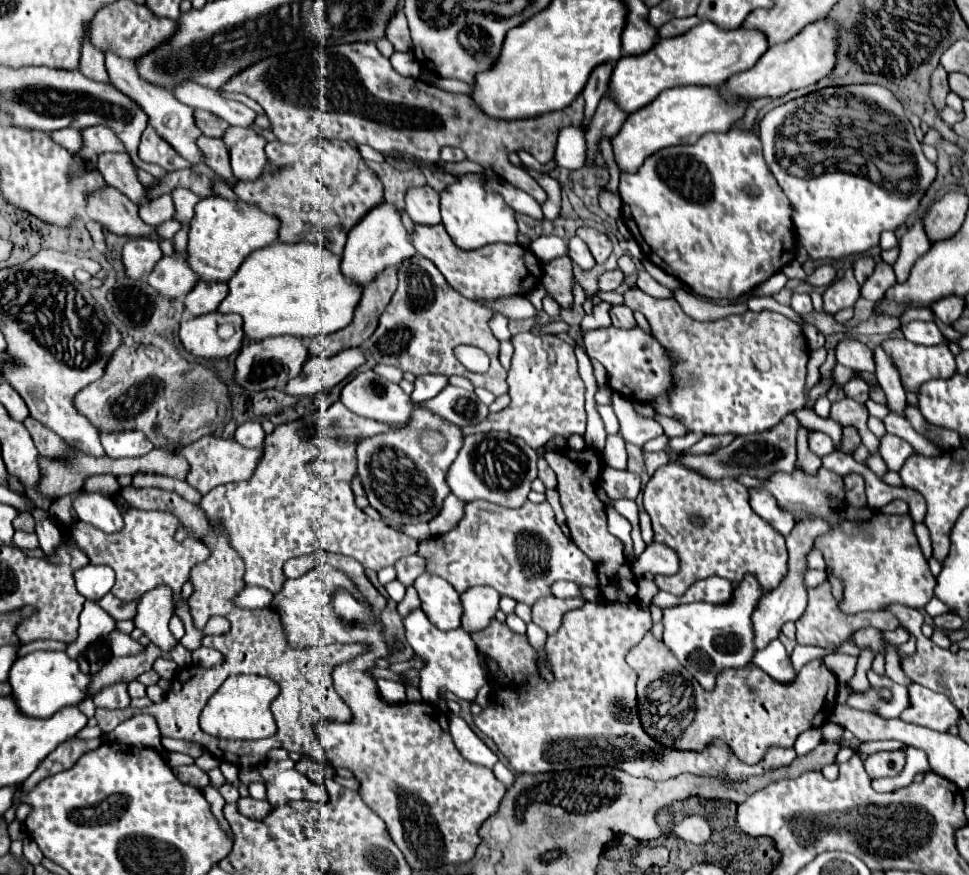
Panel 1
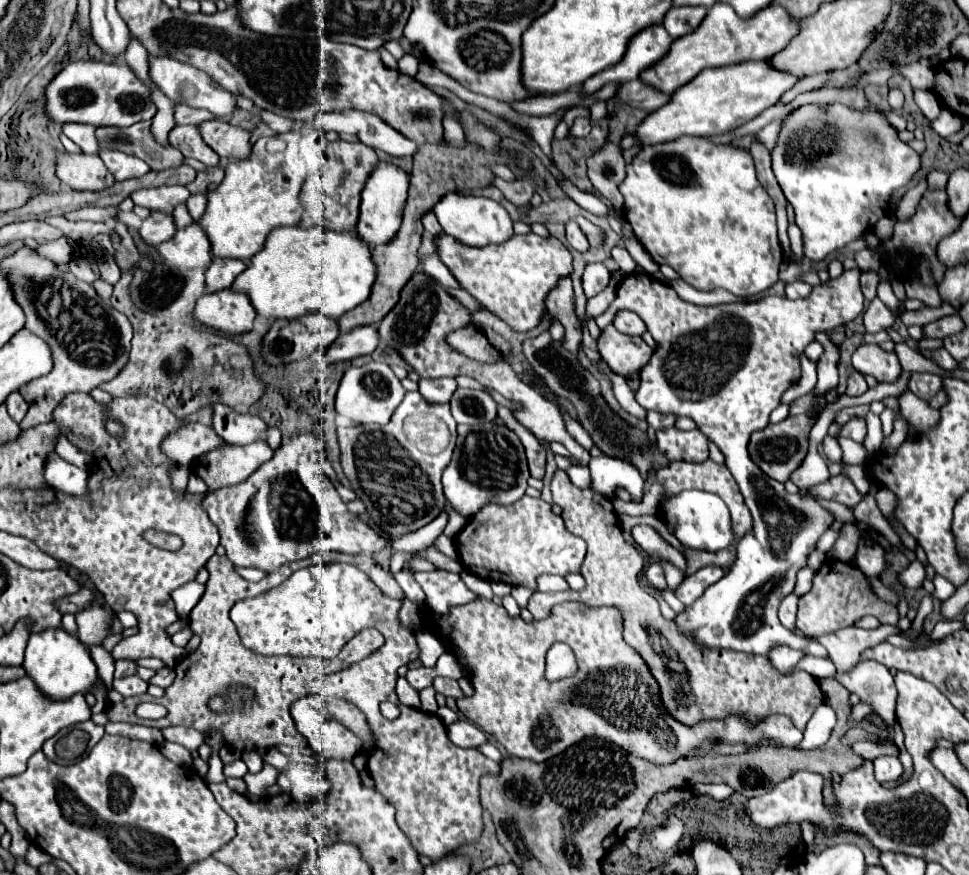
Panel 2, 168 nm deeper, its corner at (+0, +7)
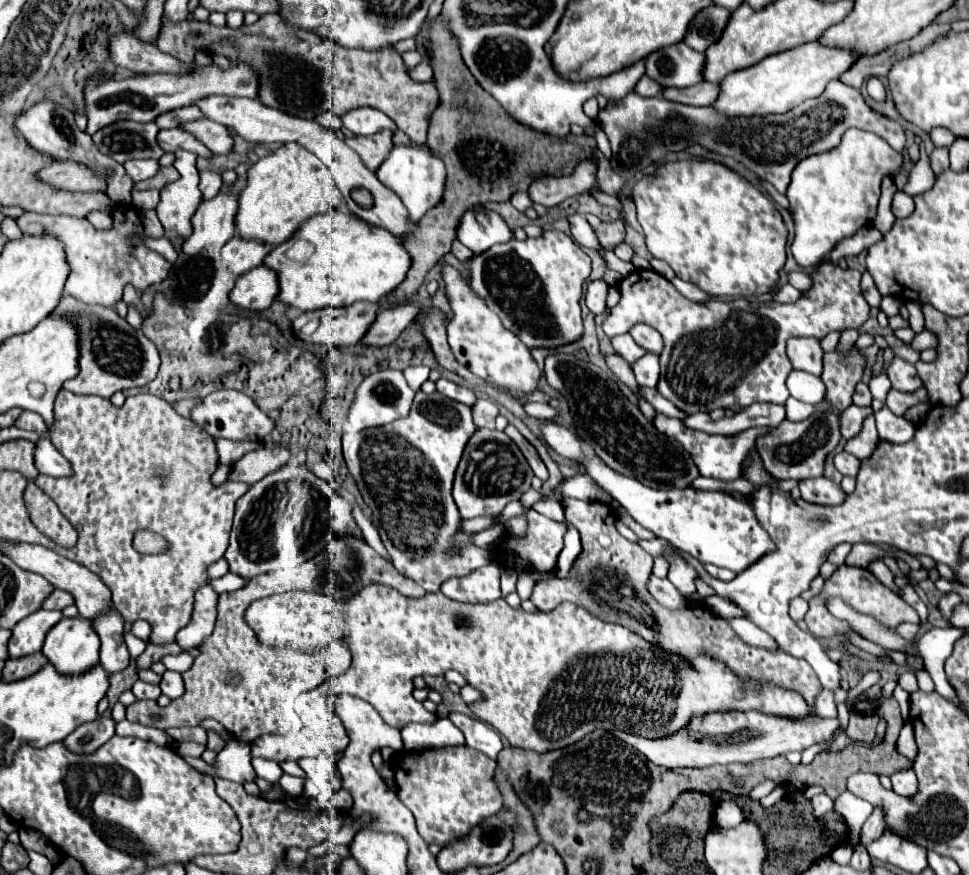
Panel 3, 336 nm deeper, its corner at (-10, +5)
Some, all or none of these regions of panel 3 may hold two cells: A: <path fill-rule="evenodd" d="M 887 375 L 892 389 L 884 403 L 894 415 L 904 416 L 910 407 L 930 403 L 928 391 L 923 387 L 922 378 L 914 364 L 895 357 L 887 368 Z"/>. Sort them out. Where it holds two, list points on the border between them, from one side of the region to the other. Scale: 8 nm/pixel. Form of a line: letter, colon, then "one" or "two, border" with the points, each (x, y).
A: two, border (922, 385), (912, 392), (904, 392), (892, 388)

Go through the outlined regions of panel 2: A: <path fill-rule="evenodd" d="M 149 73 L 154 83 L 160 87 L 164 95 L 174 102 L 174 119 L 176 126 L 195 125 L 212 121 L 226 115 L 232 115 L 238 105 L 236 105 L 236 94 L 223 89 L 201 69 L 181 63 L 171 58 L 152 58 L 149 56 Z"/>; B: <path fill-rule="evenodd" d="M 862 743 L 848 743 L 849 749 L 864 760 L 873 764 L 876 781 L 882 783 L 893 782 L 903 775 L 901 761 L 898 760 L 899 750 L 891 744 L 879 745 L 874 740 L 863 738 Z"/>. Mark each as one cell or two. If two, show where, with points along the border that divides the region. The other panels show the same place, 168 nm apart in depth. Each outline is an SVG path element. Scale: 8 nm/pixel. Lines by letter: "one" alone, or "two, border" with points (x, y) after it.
A: two, border (175, 104), (183, 103), (188, 106), (207, 109), (216, 118)
B: two, border (897, 756), (887, 753), (881, 754), (877, 755), (872, 762)

